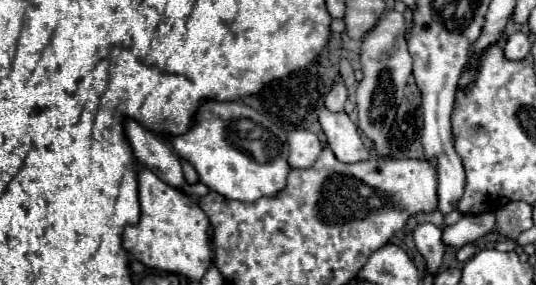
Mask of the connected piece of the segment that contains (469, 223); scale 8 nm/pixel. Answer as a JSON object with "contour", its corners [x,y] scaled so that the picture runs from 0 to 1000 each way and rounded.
{"contour":[[[909,740],[909,747],[894,747],[894,754],[864,754],[864,768],[849,789],[830,796],[826,811],[826,839],[830,860],[871,860],[871,853],[886,853],[890,839],[905,832],[909,818],[916,818],[924,796],[924,747]]]}

